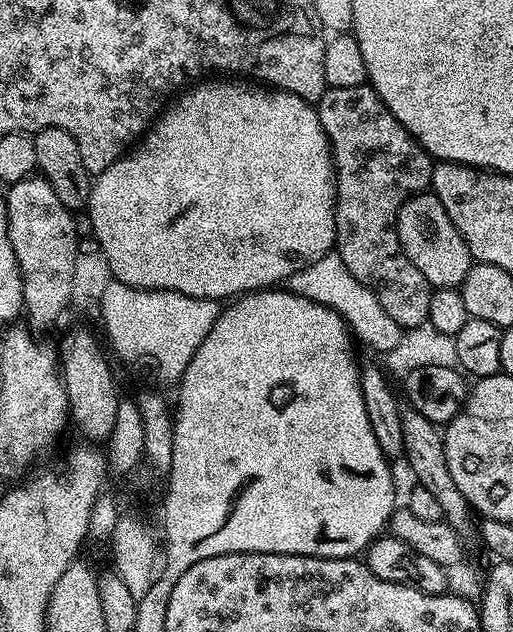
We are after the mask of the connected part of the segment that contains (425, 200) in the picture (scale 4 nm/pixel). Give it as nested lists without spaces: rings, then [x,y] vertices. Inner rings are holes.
[[[424,190],[408,196],[407,201],[399,207],[399,217],[395,223],[403,252],[425,274],[432,289],[458,288],[465,274],[469,274],[473,263],[471,251],[465,246],[457,226],[445,214],[445,206],[430,191]]]

